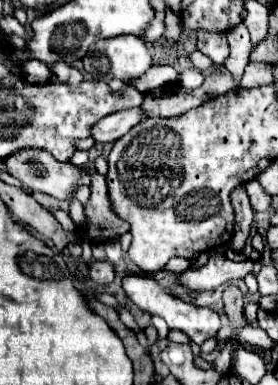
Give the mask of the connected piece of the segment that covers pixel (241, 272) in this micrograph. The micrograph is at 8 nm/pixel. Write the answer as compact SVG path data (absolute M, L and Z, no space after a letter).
M210 253L210 259L204 267L190 267L178 275L180 285L188 291L208 291L216 289L228 281L242 279L248 271L252 271L252 261L230 261L224 253Z

